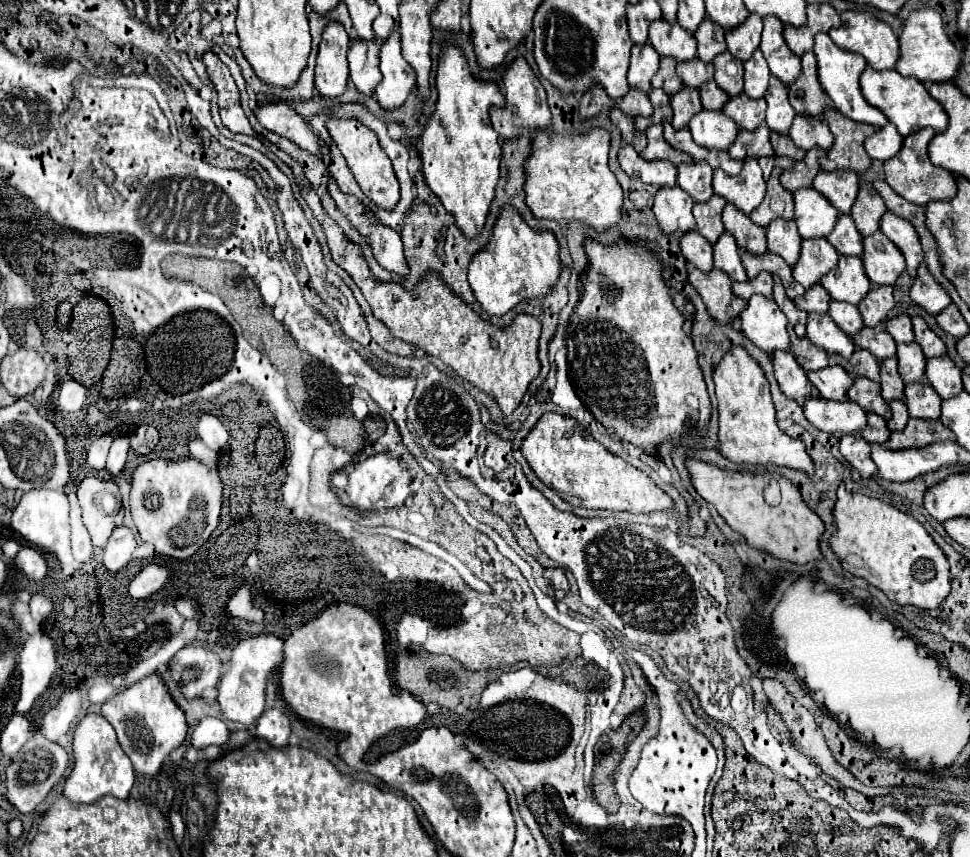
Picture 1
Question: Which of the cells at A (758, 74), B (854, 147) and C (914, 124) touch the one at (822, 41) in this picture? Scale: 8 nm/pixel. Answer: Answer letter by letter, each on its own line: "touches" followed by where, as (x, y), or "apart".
A: apart
B: touches (851, 118)
C: touches (867, 100)

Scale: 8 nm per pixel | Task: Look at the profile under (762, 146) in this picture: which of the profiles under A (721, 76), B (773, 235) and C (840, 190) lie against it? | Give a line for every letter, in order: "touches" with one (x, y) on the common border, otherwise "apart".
A: apart
B: apart
C: apart

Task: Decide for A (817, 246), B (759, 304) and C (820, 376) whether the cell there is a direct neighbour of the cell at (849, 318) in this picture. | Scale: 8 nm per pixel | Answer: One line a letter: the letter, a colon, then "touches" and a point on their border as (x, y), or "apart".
A: apart
B: apart
C: apart

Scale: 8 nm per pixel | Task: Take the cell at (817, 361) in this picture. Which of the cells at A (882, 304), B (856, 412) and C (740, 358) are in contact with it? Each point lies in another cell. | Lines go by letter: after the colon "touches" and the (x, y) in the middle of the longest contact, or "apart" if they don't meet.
A: apart
B: apart
C: apart

